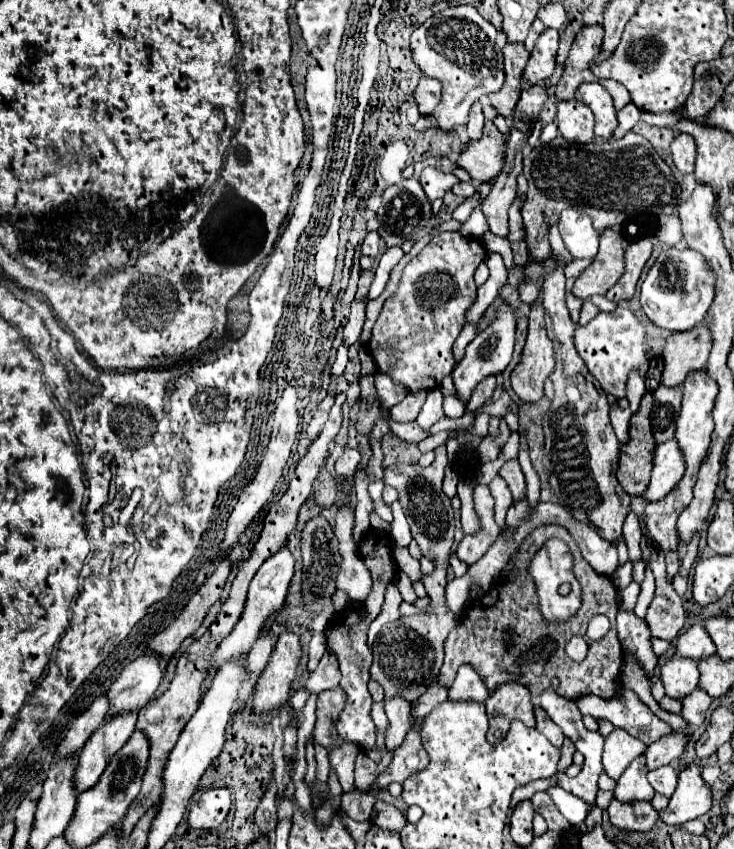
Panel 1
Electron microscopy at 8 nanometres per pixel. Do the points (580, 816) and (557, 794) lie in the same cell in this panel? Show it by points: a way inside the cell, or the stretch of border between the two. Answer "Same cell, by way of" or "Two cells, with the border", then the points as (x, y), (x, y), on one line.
Same cell, by way of (569, 804)

